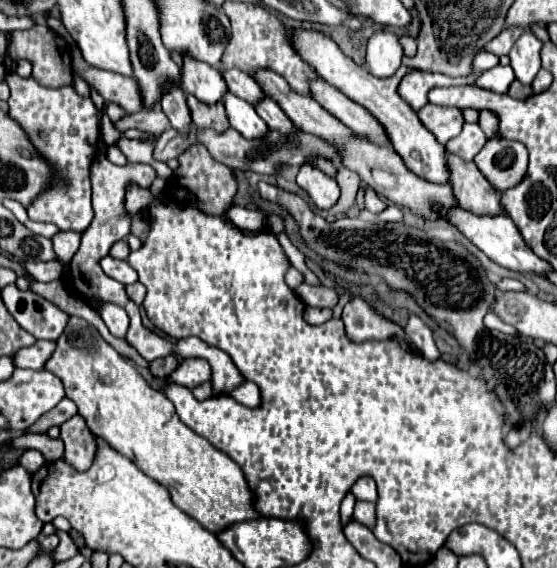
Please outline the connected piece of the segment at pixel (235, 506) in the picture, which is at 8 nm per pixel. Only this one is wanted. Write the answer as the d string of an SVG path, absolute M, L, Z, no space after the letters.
M70 316L68 328L56 340L56 350L50 356L50 360L44 364L44 370L54 372L54 376L62 380L66 398L70 398L78 406L78 414L84 416L86 424L96 436L102 436L112 448L116 448L126 458L130 458L144 474L166 486L172 502L182 512L198 520L206 530L216 534L234 522L258 518L254 504L250 504L254 496L250 494L246 478L242 470L234 464L234 460L230 460L226 454L216 450L206 438L200 438L186 424L182 424L182 420L174 410L174 404L162 392L150 388L148 382L142 378L142 374L134 368L134 364L122 358L86 320Z

